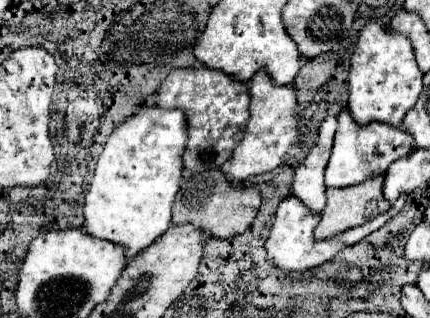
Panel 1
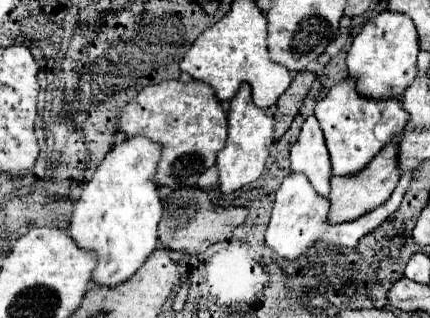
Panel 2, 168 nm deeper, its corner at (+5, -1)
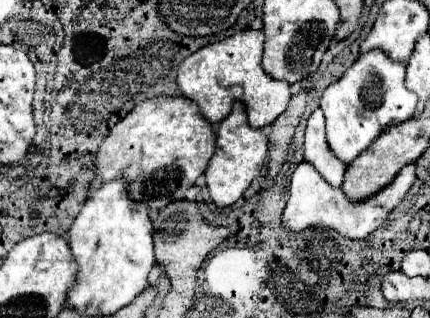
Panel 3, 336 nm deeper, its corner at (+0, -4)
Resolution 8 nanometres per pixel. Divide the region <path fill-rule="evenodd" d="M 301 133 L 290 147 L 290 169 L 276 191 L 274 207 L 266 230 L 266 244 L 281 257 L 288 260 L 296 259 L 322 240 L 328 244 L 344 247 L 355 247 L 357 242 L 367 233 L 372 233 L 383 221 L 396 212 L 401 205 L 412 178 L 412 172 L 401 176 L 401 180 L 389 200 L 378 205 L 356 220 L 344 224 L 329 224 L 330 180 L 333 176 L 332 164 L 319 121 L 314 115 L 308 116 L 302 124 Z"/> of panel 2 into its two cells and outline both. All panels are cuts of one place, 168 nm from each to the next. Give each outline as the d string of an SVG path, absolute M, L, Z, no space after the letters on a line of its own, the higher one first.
M308 116L300 132L297 141L290 147L291 172L305 174L316 193L328 197L332 164L317 118Z
M289 172L283 178L281 185L276 191L274 207L266 230L266 244L271 249L274 249L279 256L288 260L302 256L307 248L316 244L319 240L328 244L353 248L364 235L372 233L393 212L396 212L403 201L407 188L409 188L411 178L412 172L401 176L401 180L395 187L389 200L385 201L384 204L378 205L376 209L368 211L364 216L344 224L329 224L330 198L322 197L322 195L316 193L305 174Z

